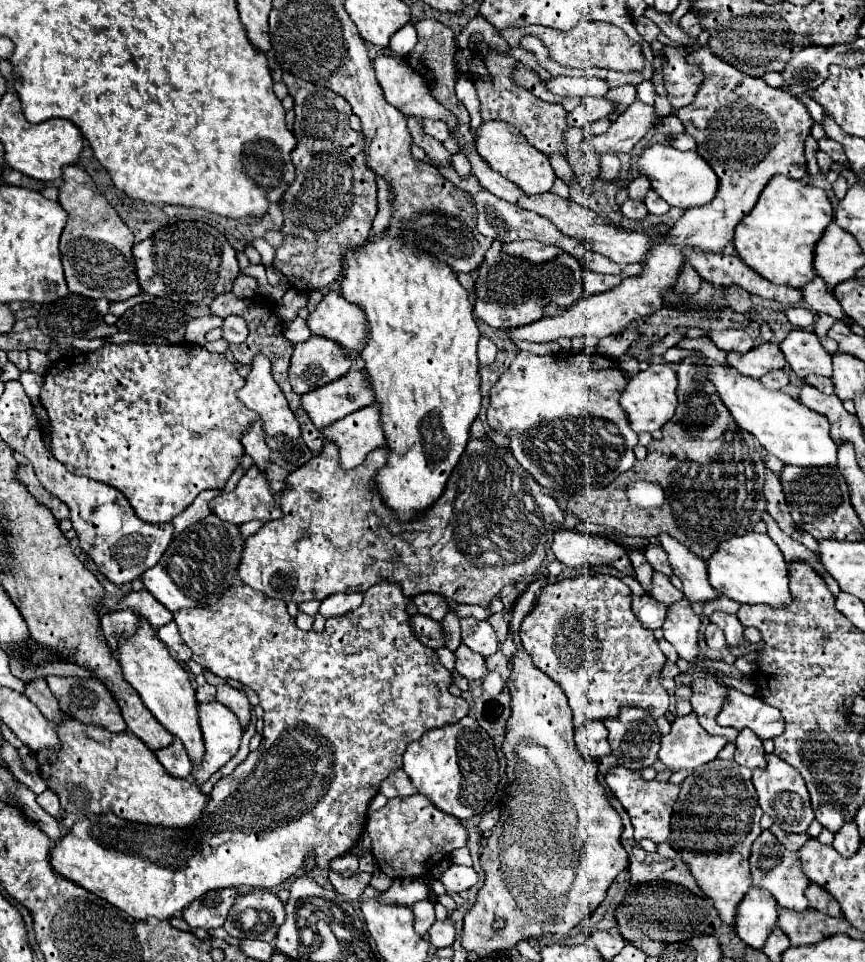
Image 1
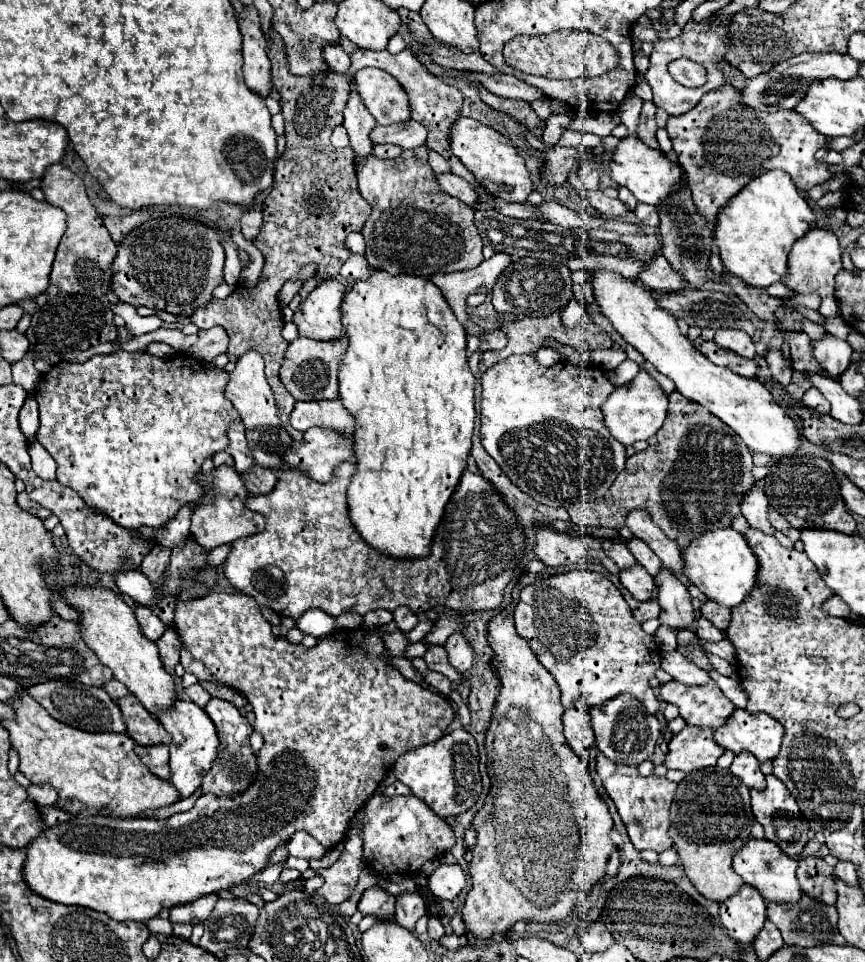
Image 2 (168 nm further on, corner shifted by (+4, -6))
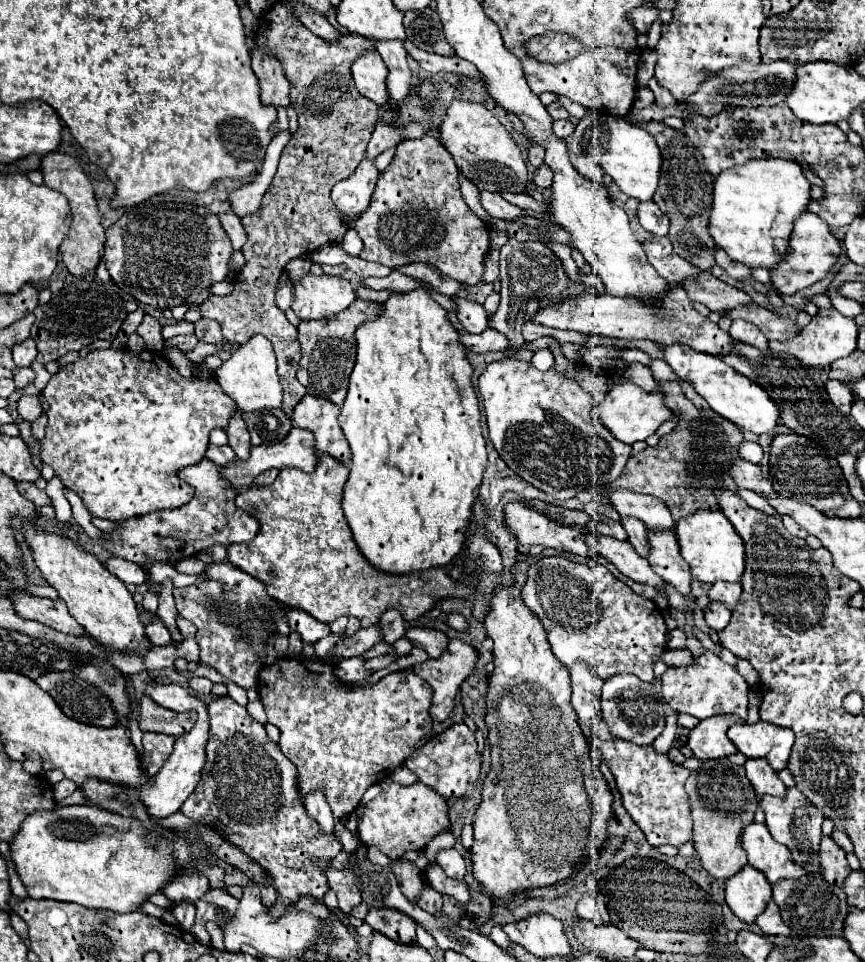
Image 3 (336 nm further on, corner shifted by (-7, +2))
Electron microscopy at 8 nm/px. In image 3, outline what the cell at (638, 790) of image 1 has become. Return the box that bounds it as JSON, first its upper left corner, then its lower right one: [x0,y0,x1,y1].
[591,721,691,847]

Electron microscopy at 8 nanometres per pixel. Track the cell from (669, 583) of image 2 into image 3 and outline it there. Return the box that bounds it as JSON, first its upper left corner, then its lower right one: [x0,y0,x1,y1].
[647,529,691,595]

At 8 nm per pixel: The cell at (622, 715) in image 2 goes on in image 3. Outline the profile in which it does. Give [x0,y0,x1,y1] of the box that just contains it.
[601,673,665,745]

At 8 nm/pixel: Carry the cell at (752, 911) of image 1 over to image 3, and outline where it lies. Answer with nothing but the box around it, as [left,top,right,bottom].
[725,865,771,923]

